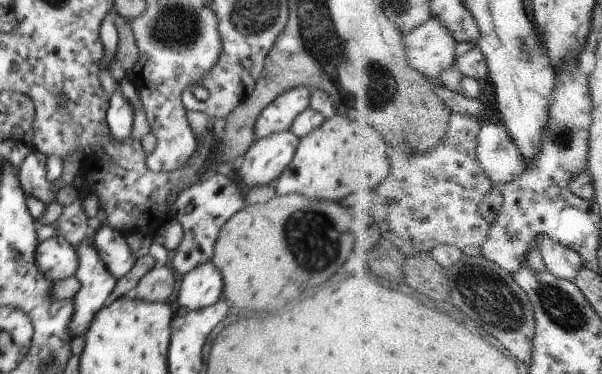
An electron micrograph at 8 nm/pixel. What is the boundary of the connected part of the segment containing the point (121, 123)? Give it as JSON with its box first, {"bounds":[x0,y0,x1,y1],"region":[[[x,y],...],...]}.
{"bounds":[106,90,134,142],"region":[[[117,90],[110,96],[109,110],[107,110],[106,120],[110,126],[111,134],[123,142],[127,136],[131,135],[131,127],[133,124],[134,109],[123,96],[123,92]]]}

